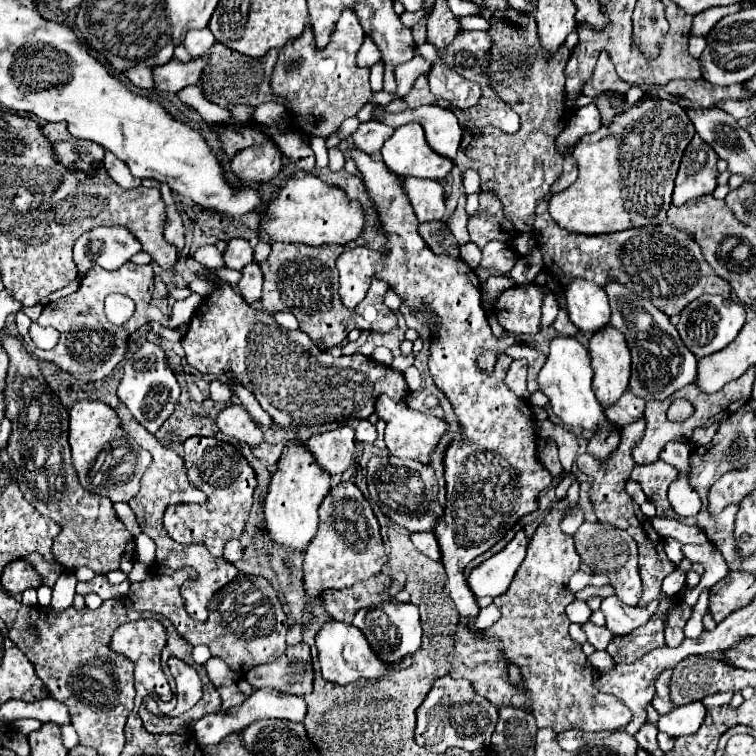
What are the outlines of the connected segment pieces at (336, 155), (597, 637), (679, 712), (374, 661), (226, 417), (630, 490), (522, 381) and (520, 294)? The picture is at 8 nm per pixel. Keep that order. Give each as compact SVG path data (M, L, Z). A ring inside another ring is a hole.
M334 147L334 149L328 149L328 155L330 155L328 167L330 167L332 171L340 171L340 169L344 167L344 153Z
M590 621L582 623L582 631L586 633L588 643L592 643L598 651L600 651L600 649L606 649L608 643L612 641L612 633L610 633L606 627L598 627L598 625L590 623Z
M700 701L676 707L674 711L670 711L668 715L662 715L658 719L658 729L668 733L670 737L692 735L702 725L704 713L706 713L706 707Z
M328 621L318 633L316 633L316 649L318 649L318 659L320 659L320 673L326 681L332 683L352 683L356 679L376 679L376 677L386 677L392 671L398 671L404 667L404 663L398 665L384 665L376 653L370 649L366 643L366 637L362 631L358 631L354 625L346 625L340 621Z
M240 405L224 407L222 413L218 415L218 427L222 433L236 437L238 441L250 447L258 447L264 441L262 429L258 427L256 421L252 421L248 411Z
M626 481L626 493L636 501L636 503L644 503L646 501L646 495L644 495L644 491L642 491L642 487L636 483L636 481Z
M514 361L506 375L506 385L522 399L530 399L530 393L526 389L526 361Z
M524 285L524 287L510 287L498 297L494 315L498 317L500 325L506 333L514 335L536 335L540 331L540 311L542 305L542 291L538 285Z

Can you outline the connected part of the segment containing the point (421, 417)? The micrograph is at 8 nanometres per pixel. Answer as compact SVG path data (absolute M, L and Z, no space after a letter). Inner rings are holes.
M380 395L378 403L376 403L376 411L378 419L382 419L386 423L386 431L384 431L384 441L386 447L390 449L392 455L396 457L408 457L408 459L416 459L420 463L428 463L432 449L436 447L438 439L442 437L442 433L448 429L448 425L428 413L420 413L410 409L404 401L402 403L394 403L392 399L388 399L388 395Z

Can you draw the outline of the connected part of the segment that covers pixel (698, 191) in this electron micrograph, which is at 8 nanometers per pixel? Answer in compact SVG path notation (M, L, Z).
M694 135L690 145L686 147L684 159L678 169L672 203L684 205L688 199L712 193L718 177L716 161L718 155L714 153L714 149L708 143L704 143L698 135Z

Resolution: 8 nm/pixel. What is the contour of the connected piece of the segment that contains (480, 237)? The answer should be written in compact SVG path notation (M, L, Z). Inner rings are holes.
M480 191L480 205L468 221L470 239L482 249L490 241L514 239L514 225L504 217L502 203L492 191Z

